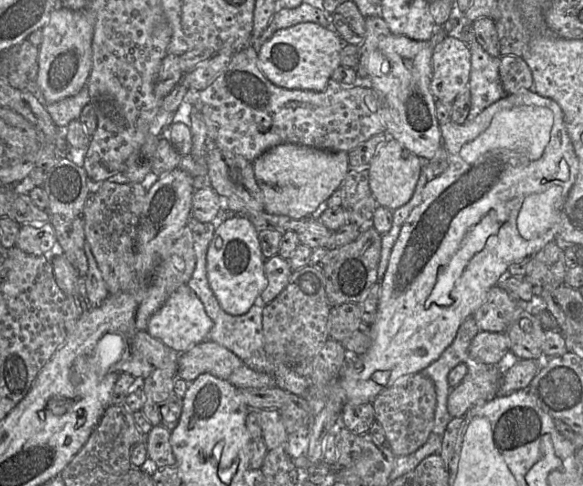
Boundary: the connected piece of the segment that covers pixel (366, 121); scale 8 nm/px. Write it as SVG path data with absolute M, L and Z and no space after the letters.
M252 44L235 53L227 67L208 87L200 91L188 89L183 101L201 110L217 147L241 155L250 162L282 143L349 152L372 136L386 132L377 109L376 93L366 83L357 82L351 86L344 86L330 78L325 90L321 92L279 87L262 73L258 66L258 53Z

